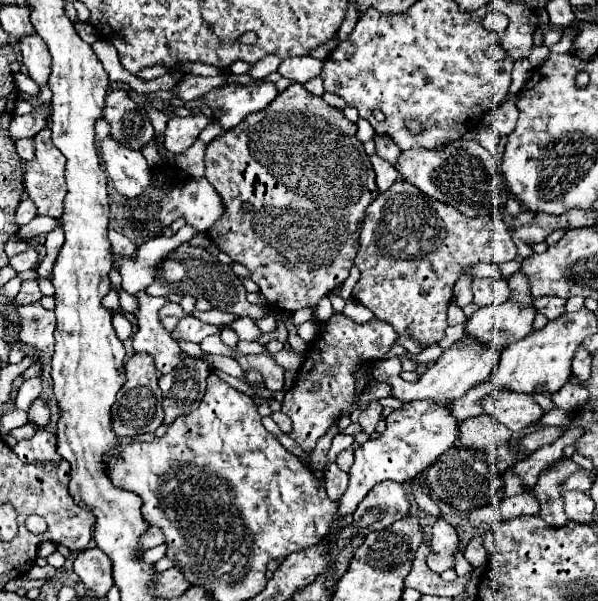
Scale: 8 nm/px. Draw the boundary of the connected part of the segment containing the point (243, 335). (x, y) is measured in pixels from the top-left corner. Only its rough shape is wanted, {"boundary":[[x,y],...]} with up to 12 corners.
{"boundary":[[239,318],[233,328],[241,340],[257,340],[263,332],[253,320]]}

